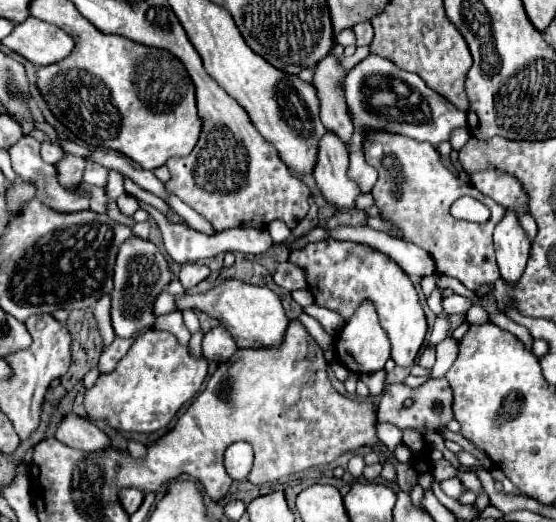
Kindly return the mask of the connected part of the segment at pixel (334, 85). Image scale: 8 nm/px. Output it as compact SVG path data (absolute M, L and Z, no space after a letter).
M334 54L318 62L314 74L314 86L320 98L322 124L330 132L336 132L336 136L348 146L348 140L352 140L354 124L348 116L342 80L344 80L344 70L340 68L338 58Z

